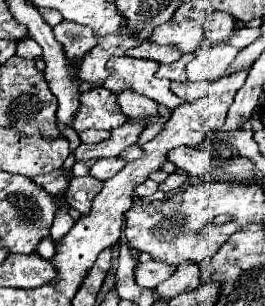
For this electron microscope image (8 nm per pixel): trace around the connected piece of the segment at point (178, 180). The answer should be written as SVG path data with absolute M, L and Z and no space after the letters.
M175 173L175 175L171 175L165 183L161 183L161 185L159 185L159 191L175 191L175 189L183 187L183 185L185 185L185 181L187 181L187 175Z

